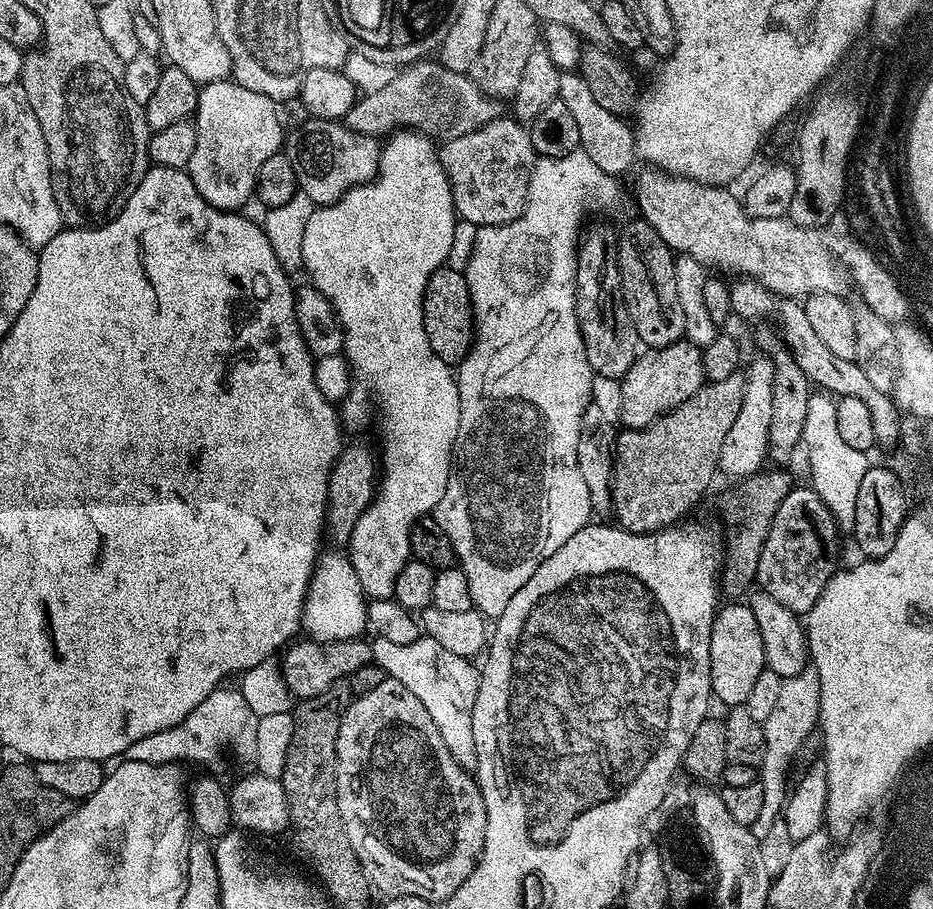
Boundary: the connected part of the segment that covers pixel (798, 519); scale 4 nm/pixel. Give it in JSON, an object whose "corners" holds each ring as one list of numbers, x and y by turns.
{"corners":[[811,486,793,487,792,491,786,494,786,498,782,498,782,506,778,506,778,514,774,514,770,534,762,546,756,574,756,580,762,592,780,602,786,610,795,614,808,613,814,606,814,602,818,602,822,590,826,590,826,586,838,571,836,559,840,556,840,535,842,532,836,519,832,517,826,502,822,502,816,489]]}

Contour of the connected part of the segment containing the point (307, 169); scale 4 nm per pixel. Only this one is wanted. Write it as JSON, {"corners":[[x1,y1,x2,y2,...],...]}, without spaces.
{"corners":[[323,118,315,121,316,129,304,140,300,153,295,153,296,183,313,205,327,206,336,203,358,184,375,181,380,170,381,145,373,137,350,132,343,123]]}

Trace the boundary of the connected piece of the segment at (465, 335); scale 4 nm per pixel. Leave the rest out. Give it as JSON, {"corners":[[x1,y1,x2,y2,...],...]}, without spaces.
{"corners":[[459,267,439,268,428,279,424,291,424,325,426,338,430,338,430,350,449,366,458,366,468,356,476,339,476,317,472,315,472,295,463,271]]}

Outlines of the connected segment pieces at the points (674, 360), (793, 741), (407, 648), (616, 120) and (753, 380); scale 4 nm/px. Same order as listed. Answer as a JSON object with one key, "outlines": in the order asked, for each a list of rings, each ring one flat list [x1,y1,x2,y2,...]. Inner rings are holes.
{"outlines":[[[687,339,679,340,677,344,671,344,665,348,658,348,655,350,645,351,643,354,637,355,636,361,630,366,628,373,623,376,619,381,618,387,620,387,620,420,621,425,624,428,647,428,649,424,659,418,659,416,665,416,670,410,674,410,678,406,682,406,682,402,686,402,686,398,690,398,699,390,700,387,706,382,706,377,704,375,704,353,701,349,697,348,695,344,689,342]],[[808,664,801,673,783,679,781,692,778,694,775,705,773,705,773,711,768,718,762,721,764,750,758,766,758,771,760,771,758,783,763,787,763,804,761,813,750,826,752,833,759,840,766,840,775,824,777,826,783,813,790,790,790,782,788,784,789,764,804,740,811,734,812,728,814,732,817,727,820,702,820,672,815,665]],[[376,638,371,641,371,645,375,664,391,679,402,682,402,686,406,686,406,690,410,690,410,694,414,694,422,702,422,706,426,706,426,714,430,714,430,718,434,718,434,726,438,726,438,730,444,730,442,733,444,741,450,739,472,741,474,738,474,726,471,724,472,711,476,701,476,691,480,685,481,669,477,665,475,668,472,665,475,663,471,659,450,654,440,643,431,638,419,638,410,642,409,645,398,645],[448,728,462,728,466,732,448,732]],[[564,70,560,74,559,100,566,104,567,109,574,114,581,135,580,148,604,172,619,177,635,160,638,160,636,137,627,119,610,114,603,106,598,106,590,86,581,78,579,71]],[[760,354,757,360,752,360,749,364,747,361,746,373,743,375,744,401,738,410,738,418,734,418,734,426,730,426,730,434,726,434,722,442,719,471,725,472,728,476,755,477,765,467,764,460,769,459,768,439,770,438,770,422,774,414,772,403,778,368,775,368,767,359,771,360,767,355]]]}

